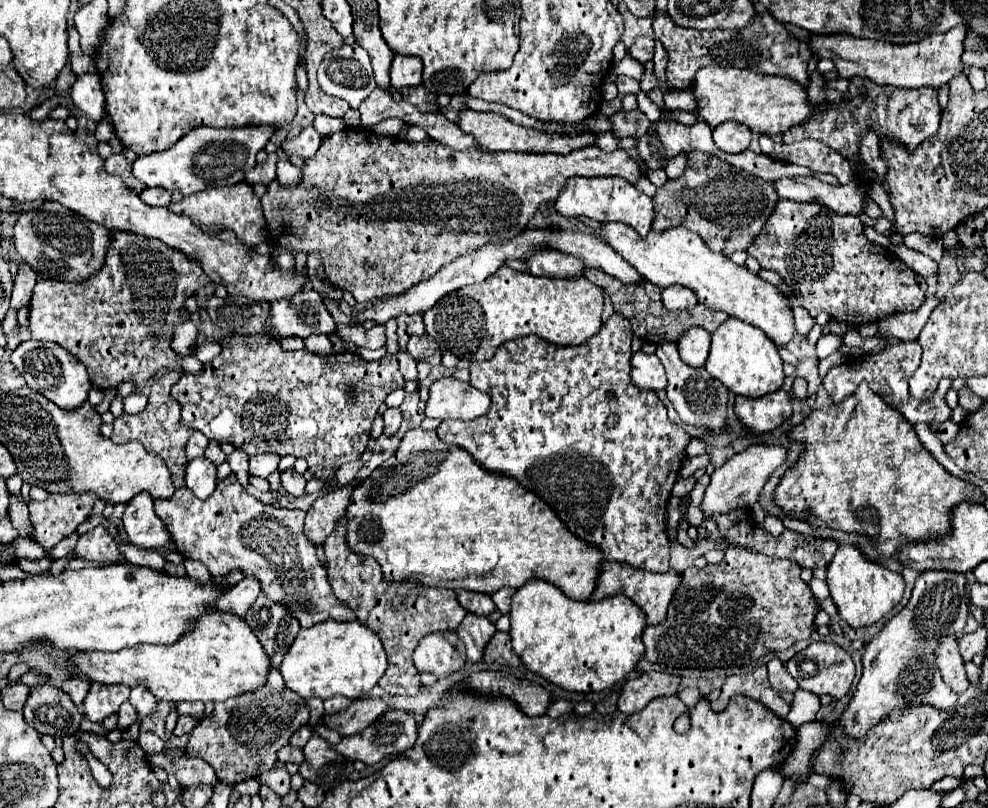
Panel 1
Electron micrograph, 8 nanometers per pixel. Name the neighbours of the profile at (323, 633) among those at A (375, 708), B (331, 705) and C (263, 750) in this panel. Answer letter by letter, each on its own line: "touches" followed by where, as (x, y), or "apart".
A: touches (360, 698)
B: touches (339, 695)
C: touches (295, 692)

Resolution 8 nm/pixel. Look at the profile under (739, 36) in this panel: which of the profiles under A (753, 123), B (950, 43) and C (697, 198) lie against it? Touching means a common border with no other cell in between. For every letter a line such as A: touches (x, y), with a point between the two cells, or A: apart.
A: touches (749, 69)
B: touches (810, 48)
C: apart

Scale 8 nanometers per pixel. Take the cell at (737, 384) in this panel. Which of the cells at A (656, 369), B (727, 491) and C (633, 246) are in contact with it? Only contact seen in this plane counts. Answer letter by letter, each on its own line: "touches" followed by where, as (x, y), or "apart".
A: apart
B: apart
C: touches (757, 327)

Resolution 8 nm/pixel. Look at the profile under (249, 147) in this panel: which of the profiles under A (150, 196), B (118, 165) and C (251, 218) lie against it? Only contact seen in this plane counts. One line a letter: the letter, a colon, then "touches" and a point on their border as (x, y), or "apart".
A: touches (159, 186)
B: touches (133, 176)
C: touches (213, 186)

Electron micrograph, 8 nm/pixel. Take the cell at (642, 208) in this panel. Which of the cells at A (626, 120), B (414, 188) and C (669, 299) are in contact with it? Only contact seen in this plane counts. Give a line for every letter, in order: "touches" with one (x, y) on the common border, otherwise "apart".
A: apart
B: touches (592, 176)
C: apart

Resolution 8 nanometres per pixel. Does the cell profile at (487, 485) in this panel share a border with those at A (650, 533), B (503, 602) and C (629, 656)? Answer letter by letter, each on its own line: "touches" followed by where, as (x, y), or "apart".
A: touches (524, 488)
B: touches (503, 587)
C: touches (557, 589)

